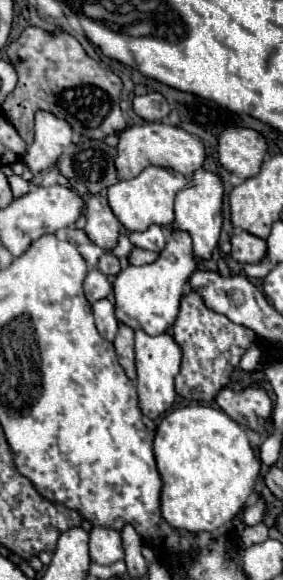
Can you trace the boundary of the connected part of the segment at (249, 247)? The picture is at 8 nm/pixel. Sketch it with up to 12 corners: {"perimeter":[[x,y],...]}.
{"perimeter":[[244,230],[232,236],[230,256],[252,264],[266,256],[266,240]]}

